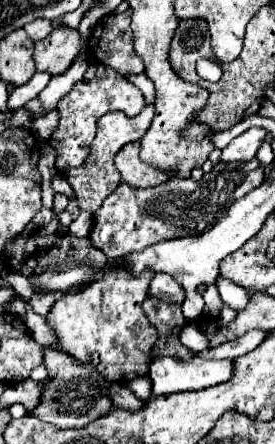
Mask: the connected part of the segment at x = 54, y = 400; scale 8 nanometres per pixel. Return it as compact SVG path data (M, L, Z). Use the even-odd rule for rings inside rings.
M45 348L43 362L49 370L49 382L43 388L41 404L31 412L39 420L55 424L57 428L83 428L91 420L105 416L113 408L107 396L109 382L103 380L103 376L97 376L99 372L95 372L95 360L91 360L91 364L79 364L73 356L65 352Z

